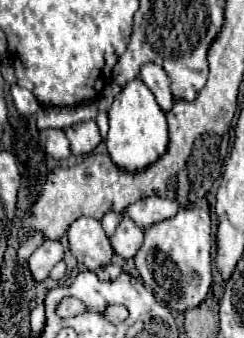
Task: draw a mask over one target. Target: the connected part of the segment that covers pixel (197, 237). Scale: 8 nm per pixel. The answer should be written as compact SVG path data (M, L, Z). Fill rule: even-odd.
M183 207L175 217L159 221L145 231L141 249L135 255L137 271L143 283L153 289L157 301L163 301L173 311L187 311L205 301L211 287L211 221L209 211L199 207Z

